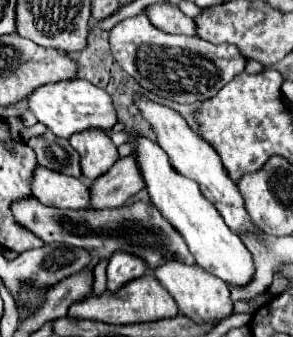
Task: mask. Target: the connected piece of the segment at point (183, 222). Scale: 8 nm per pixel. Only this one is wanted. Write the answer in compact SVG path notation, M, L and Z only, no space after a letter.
M136 130L126 132L128 144L134 146L134 160L138 164L138 170L144 178L150 202L162 212L162 216L180 232L184 242L188 244L192 256L196 258L196 264L200 264L204 270L212 272L214 276L222 278L230 286L242 286L252 280L254 264L248 248L244 242L224 224L224 218L220 212L216 212L216 206L200 192L198 184L180 176L180 172L172 170L172 164L166 156L166 152L150 138L140 136Z

